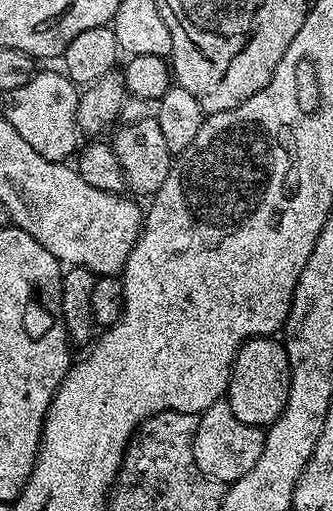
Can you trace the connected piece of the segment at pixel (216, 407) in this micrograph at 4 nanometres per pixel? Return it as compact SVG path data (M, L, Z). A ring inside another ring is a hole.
M228 399L217 400L198 415L197 429L193 435L193 453L199 470L203 470L203 474L212 480L232 482L243 478L243 474L247 474L247 470L259 462L259 454L263 454L264 449L265 432L247 422L239 422Z

